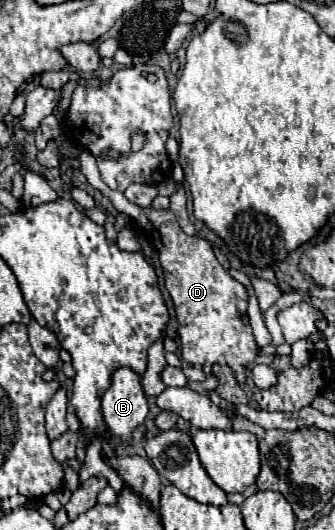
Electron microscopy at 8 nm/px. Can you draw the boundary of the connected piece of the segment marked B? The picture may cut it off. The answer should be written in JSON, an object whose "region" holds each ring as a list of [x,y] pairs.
{"region":[[[125,367],[117,369],[113,373],[111,387],[103,395],[101,411],[109,433],[119,441],[131,445],[133,431],[143,423],[149,411],[139,375]]]}

